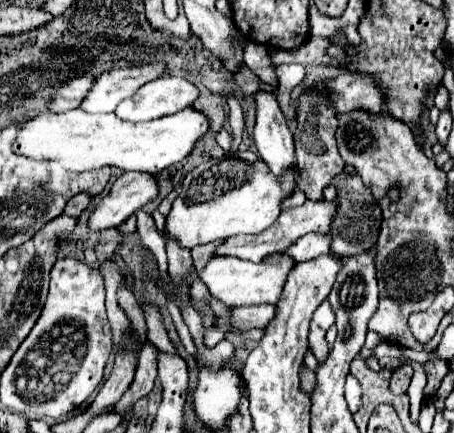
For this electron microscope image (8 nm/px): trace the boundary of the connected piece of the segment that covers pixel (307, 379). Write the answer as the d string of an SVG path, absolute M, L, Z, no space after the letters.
M305 364L300 370L301 389L305 392L312 392L315 387L316 376Z

